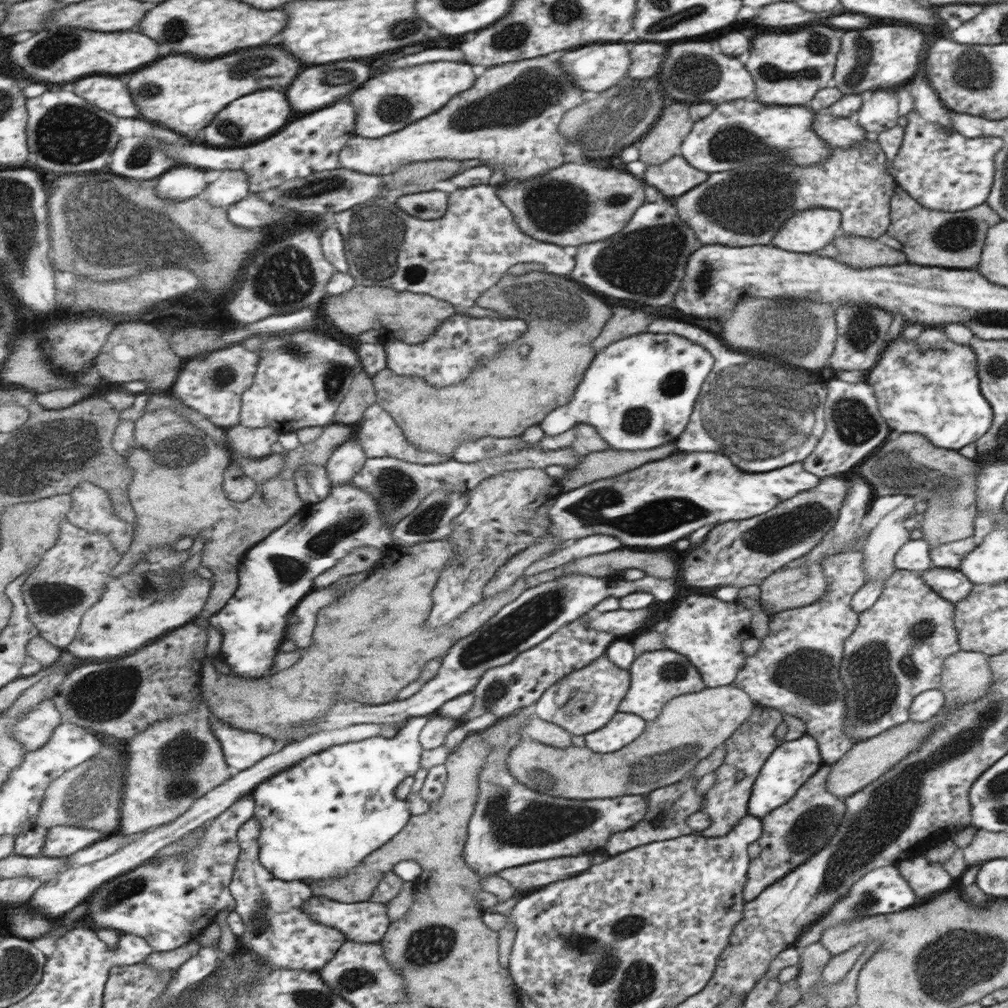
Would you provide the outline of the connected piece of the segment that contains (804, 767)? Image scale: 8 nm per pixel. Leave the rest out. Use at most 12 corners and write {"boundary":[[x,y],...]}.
{"boundary":[[804,735],[783,741],[755,782],[750,814],[786,804],[824,764]]}

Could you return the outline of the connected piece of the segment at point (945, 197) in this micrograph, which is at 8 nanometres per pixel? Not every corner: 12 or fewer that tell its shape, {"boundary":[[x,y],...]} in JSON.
{"boundary":[[930,82],[891,175],[930,210],[983,205],[1004,141],[950,124]]}

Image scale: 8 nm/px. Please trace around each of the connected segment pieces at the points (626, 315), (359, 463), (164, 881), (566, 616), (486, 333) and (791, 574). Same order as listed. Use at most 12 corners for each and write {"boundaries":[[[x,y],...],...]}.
{"boundaries":[[[616,306],[596,338],[596,355],[610,343],[644,333],[659,317]],[[356,435],[332,455],[334,487],[352,484],[368,458]],[[243,796],[187,859],[154,858],[86,900],[88,926],[183,948],[236,911],[255,818]],[[569,574],[453,644],[414,697],[332,702],[311,734],[426,718],[598,602],[674,598],[674,580]],[[448,317],[426,341],[381,342],[390,370],[442,388],[524,332]],[[820,563],[784,566],[767,579],[760,605],[782,612],[818,602]]]}

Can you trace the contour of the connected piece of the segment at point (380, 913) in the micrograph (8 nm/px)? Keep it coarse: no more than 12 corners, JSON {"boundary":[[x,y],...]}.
{"boundary":[[315,895],[306,911],[347,941],[382,942],[386,903],[350,904]]}

